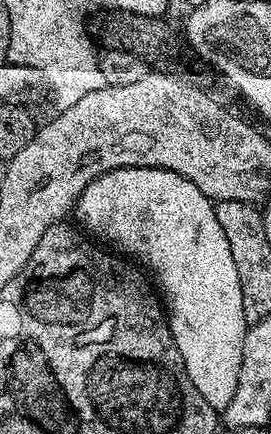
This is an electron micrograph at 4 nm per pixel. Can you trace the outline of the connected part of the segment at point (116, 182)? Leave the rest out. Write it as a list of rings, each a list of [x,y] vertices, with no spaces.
[[[122,168],[89,182],[74,206],[73,216],[80,220],[78,223],[96,241],[108,240],[112,249],[142,265],[157,284],[159,279],[158,287],[173,342],[177,342],[177,350],[181,350],[189,379],[193,386],[197,386],[201,398],[209,402],[209,406],[217,410],[227,408],[237,390],[237,374],[241,374],[241,350],[249,321],[241,306],[241,278],[237,278],[233,250],[229,250],[229,241],[225,239],[225,230],[221,230],[221,222],[217,222],[213,201],[201,194],[191,180],[181,178],[181,174],[160,168]]]

